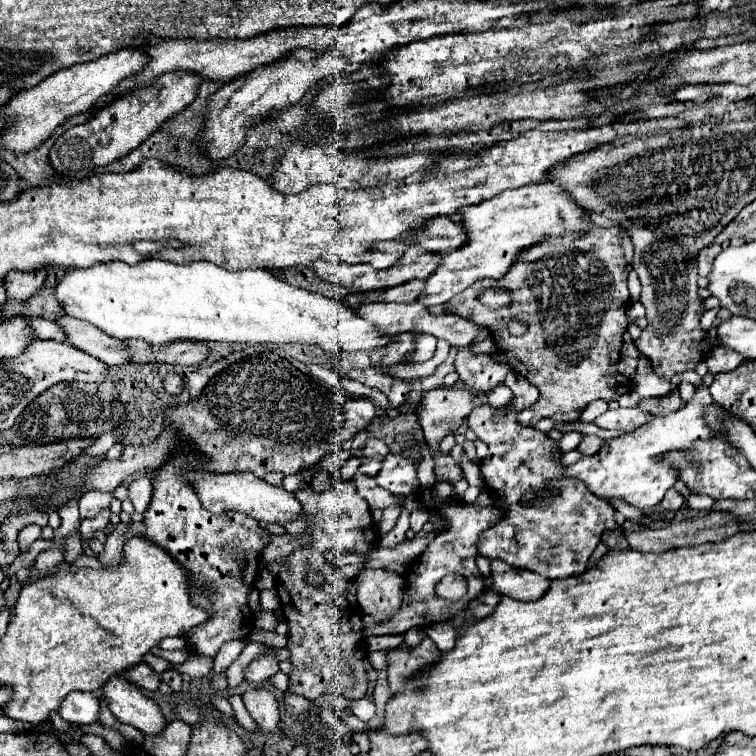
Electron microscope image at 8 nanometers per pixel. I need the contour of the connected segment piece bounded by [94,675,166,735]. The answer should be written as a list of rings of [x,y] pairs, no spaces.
[[[112,675],[98,691],[94,691],[98,699],[106,701],[112,715],[120,723],[128,723],[140,729],[146,735],[156,735],[164,731],[166,719],[158,705],[144,697],[136,685],[132,685],[126,677]]]

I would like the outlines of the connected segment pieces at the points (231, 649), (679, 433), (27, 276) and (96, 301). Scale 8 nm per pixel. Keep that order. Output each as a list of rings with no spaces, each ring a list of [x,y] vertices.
[[[230,641],[230,643],[224,643],[218,651],[218,655],[214,657],[214,671],[220,673],[224,669],[228,669],[234,659],[240,655],[240,651],[244,649],[244,641]]]
[[[694,370],[679,373],[679,376],[682,382],[689,382],[698,388],[698,393],[686,405],[682,405],[678,411],[674,411],[666,417],[654,415],[648,423],[640,425],[638,429],[634,429],[626,435],[620,435],[616,439],[610,439],[606,443],[604,451],[600,449],[594,455],[582,457],[578,463],[568,467],[568,473],[572,473],[574,477],[580,477],[580,481],[588,487],[590,493],[594,493],[596,497],[602,497],[606,501],[620,499],[620,501],[626,501],[628,505],[640,509],[642,513],[646,513],[654,505],[658,505],[662,501],[664,493],[676,483],[678,475],[670,465],[666,465],[664,461],[656,461],[654,457],[660,451],[690,449],[696,439],[708,439],[712,435],[712,431],[706,427],[706,423],[702,419],[702,409],[714,403],[708,393],[708,387],[704,387],[702,378]]]
[[[8,273],[6,277],[6,299],[26,301],[42,286],[46,273]]]
[[[144,259],[138,265],[122,261],[96,263],[92,267],[68,269],[56,283],[56,299],[66,315],[96,325],[106,335],[116,339],[144,339],[152,345],[164,345],[178,339],[200,341],[228,341],[228,343],[304,343],[320,347],[324,353],[378,349],[390,339],[376,333],[376,327],[354,315],[352,307],[328,299],[318,293],[310,293],[300,287],[292,287],[276,279],[266,269],[242,269],[226,271],[210,261],[198,261],[188,265],[174,265],[162,259]]]

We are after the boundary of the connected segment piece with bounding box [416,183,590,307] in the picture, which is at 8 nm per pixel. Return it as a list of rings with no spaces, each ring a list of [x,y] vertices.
[[[532,183],[518,189],[508,189],[488,201],[464,207],[460,209],[460,221],[456,225],[464,229],[468,241],[458,249],[436,253],[440,257],[438,269],[426,279],[426,287],[416,301],[426,307],[448,303],[476,279],[500,279],[522,249],[540,243],[548,235],[564,235],[568,231],[584,233],[588,223],[590,221],[584,219],[584,209],[572,203],[572,199],[552,183]]]

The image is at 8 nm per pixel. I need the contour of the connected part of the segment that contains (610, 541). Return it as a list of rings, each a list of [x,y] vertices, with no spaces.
[[[620,527],[610,529],[610,531],[604,531],[602,541],[604,541],[608,547],[620,547],[620,549],[626,549],[626,547],[628,547],[628,541],[626,541],[624,531],[622,531]]]

